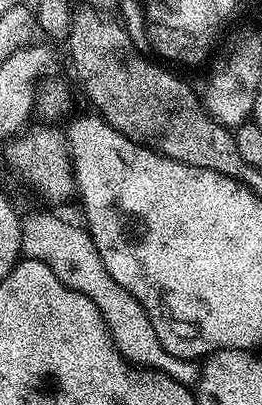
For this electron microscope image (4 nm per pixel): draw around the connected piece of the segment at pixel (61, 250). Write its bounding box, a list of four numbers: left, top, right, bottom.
[21,215,198,384]

